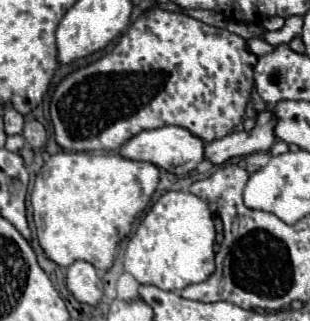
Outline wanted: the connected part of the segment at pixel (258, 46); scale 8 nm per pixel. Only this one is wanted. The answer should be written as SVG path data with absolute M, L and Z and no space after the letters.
M249 39L249 49L251 49L255 55L267 55L267 53L271 53L275 47L269 45L269 43L263 41L263 39Z

